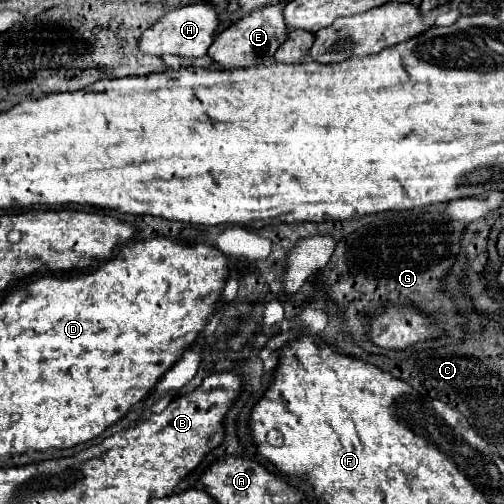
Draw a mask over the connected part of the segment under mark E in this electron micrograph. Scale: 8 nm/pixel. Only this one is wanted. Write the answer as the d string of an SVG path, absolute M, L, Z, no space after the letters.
M277 1L273 5L265 5L261 9L251 11L237 23L233 23L229 29L219 33L209 47L209 57L213 57L215 63L219 63L223 69L235 69L235 67L253 67L253 65L271 65L275 63L275 51L287 39L289 31L287 25L283 25L283 7L287 1Z

